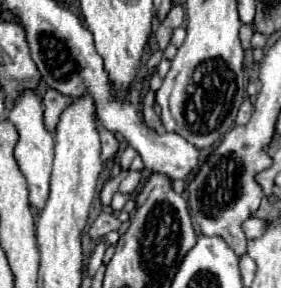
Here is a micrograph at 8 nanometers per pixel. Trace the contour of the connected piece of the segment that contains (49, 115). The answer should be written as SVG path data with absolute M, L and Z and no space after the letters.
M47 90L45 92L45 96L43 96L43 108L45 108L45 112L43 112L43 122L45 122L45 128L49 130L49 132L55 132L55 128L57 128L57 124L59 124L59 116L63 114L63 110L65 110L65 106L71 106L73 104L73 98L69 98L69 96L63 96L63 94L59 94L57 90Z

